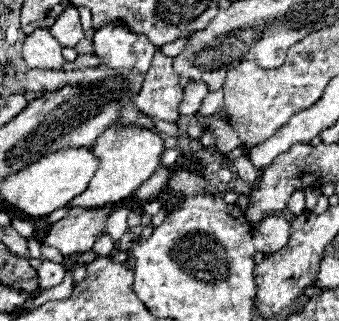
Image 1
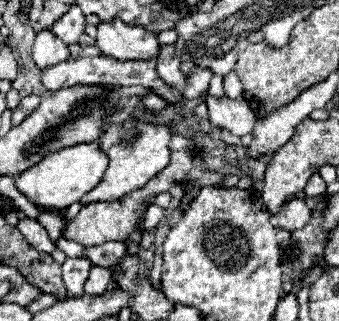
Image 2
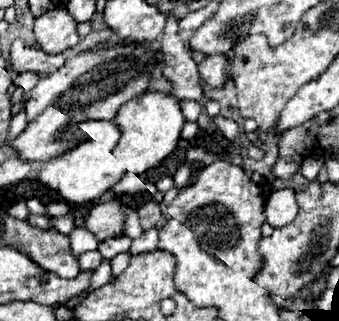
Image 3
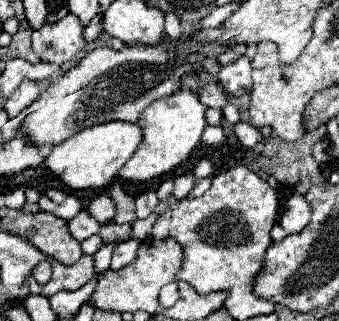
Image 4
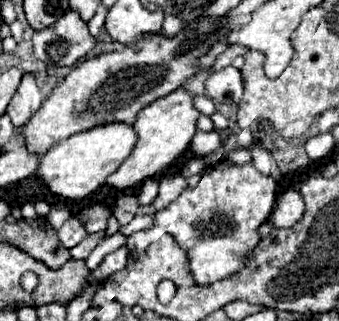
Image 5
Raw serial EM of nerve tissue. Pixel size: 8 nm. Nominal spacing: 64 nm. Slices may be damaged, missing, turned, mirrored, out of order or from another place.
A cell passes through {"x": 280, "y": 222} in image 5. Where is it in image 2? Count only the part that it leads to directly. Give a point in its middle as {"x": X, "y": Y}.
{"x": 294, "y": 216}

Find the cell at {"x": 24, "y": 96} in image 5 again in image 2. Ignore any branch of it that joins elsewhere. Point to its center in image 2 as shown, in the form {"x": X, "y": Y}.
{"x": 31, "y": 102}

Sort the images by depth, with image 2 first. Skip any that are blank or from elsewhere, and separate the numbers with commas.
2, 1, 3, 4, 5

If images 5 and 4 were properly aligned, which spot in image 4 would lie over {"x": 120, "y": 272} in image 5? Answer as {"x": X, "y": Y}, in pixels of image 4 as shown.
{"x": 131, "y": 267}

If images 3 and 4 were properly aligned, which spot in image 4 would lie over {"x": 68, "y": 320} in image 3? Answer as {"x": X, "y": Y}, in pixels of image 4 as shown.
{"x": 68, "y": 308}

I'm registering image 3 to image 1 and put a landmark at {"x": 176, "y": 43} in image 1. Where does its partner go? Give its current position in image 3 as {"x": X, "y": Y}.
{"x": 186, "y": 18}

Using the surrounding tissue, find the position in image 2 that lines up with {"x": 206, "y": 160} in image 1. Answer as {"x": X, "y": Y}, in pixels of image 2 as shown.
{"x": 221, "y": 143}

